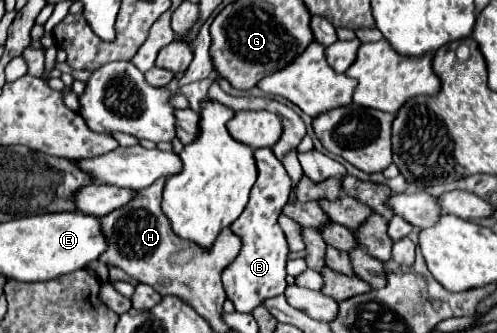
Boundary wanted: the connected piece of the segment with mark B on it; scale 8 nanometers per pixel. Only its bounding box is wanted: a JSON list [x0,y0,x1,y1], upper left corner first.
[223,148,291,312]

